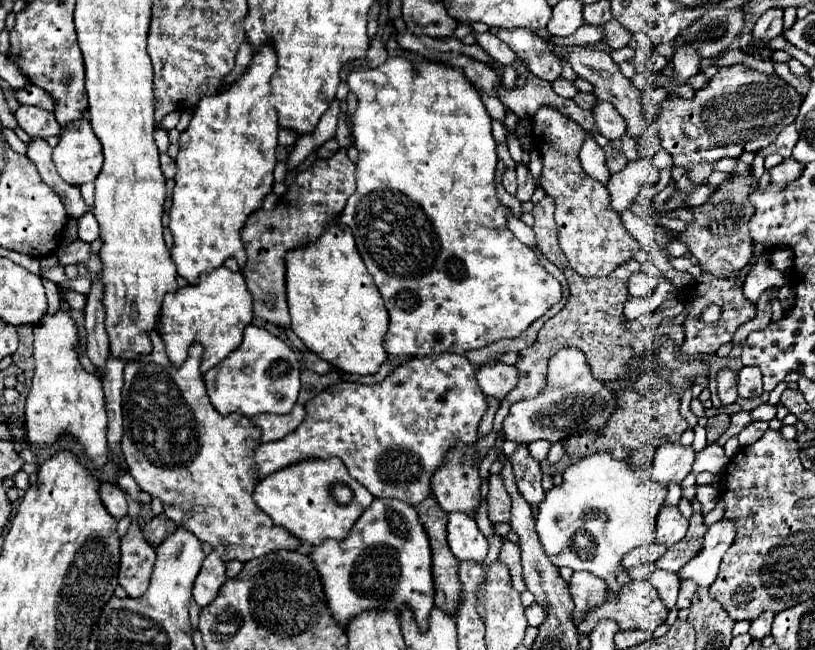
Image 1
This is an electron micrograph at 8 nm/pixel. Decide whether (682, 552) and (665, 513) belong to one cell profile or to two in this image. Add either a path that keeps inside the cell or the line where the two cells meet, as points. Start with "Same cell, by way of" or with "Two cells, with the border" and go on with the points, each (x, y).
Two cells, with the border (667, 549), (672, 548), (674, 544), (677, 544), (678, 542), (680, 542), (680, 540), (682, 540), (682, 538), (684, 538), (689, 526), (689, 520)

